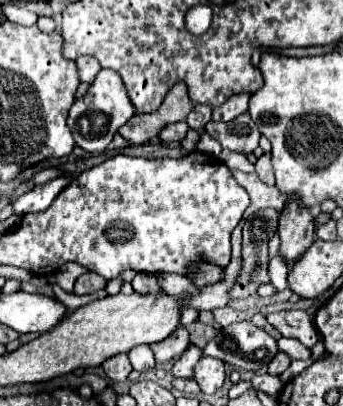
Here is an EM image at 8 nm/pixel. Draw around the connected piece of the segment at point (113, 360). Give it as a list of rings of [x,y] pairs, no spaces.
[[[115,354],[115,356],[107,358],[101,366],[103,366],[105,374],[107,374],[113,382],[123,382],[123,380],[127,380],[129,372],[133,370],[131,364],[129,364],[127,354]]]

